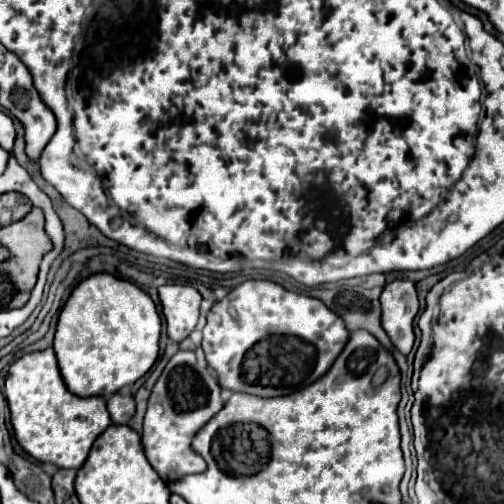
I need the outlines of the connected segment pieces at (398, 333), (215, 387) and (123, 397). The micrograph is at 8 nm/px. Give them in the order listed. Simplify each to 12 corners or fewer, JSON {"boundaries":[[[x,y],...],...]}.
{"boundaries":[[[411,280],[381,292],[381,324],[395,348],[409,354],[419,310]],[[179,350],[141,436],[163,482],[205,470],[193,438],[223,408],[217,378]],[[113,394],[107,410],[113,424],[127,424],[135,414],[131,394]]]}

